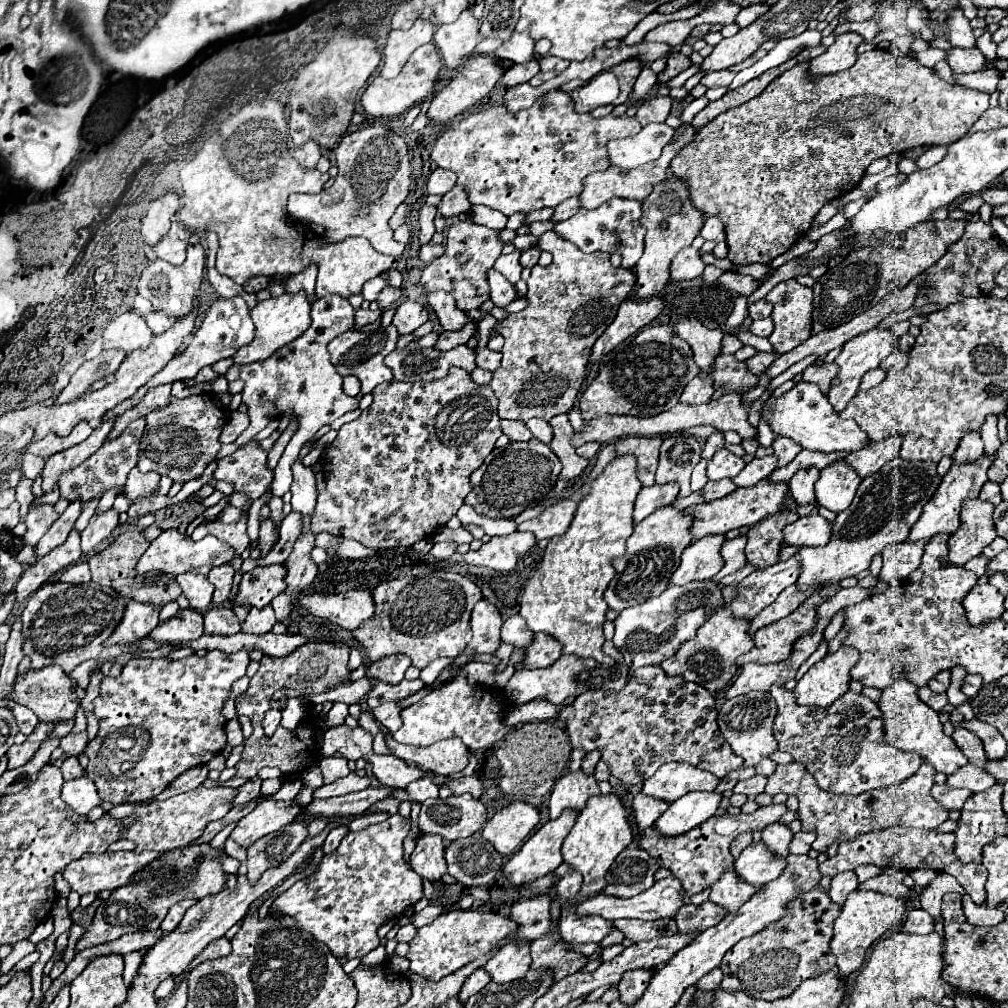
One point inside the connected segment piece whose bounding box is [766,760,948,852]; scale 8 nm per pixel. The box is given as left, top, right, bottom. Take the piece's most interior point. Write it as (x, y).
(836, 817)

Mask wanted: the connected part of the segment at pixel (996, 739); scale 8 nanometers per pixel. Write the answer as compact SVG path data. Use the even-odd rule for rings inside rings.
M978 718L962 720L960 726L968 728L970 732L974 732L984 742L984 750L986 750L988 760L1000 760L1006 754L1006 742L1002 740L1002 734L994 726L986 724L986 722L978 720Z

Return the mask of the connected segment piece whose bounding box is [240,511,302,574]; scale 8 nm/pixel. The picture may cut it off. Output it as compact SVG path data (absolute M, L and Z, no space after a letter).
M292 511L286 516L280 527L279 539L274 548L266 555L265 558L248 558L243 561L240 568L242 574L254 569L257 566L265 566L272 564L282 564L286 562L296 540L300 536L302 528L302 516L298 512Z

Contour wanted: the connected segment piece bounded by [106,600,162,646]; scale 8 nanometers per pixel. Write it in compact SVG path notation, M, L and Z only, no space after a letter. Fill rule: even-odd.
M130 600L126 614L122 618L122 624L116 628L116 632L110 636L110 640L106 644L108 646L128 644L128 642L146 638L158 626L160 610L162 610L162 606Z

